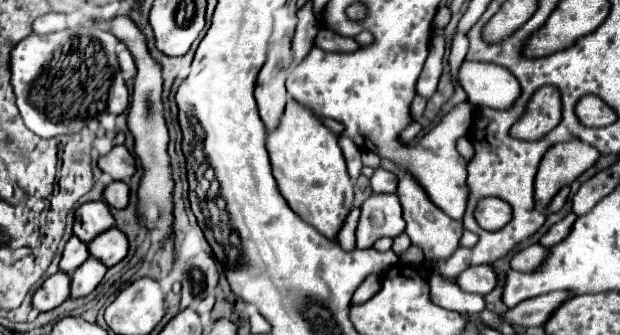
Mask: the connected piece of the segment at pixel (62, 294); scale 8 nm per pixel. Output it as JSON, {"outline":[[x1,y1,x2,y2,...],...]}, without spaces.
{"outline":[[57,272,47,278,41,288,33,294,33,308,37,312,49,312,63,304,69,298,69,276,65,272]]}

